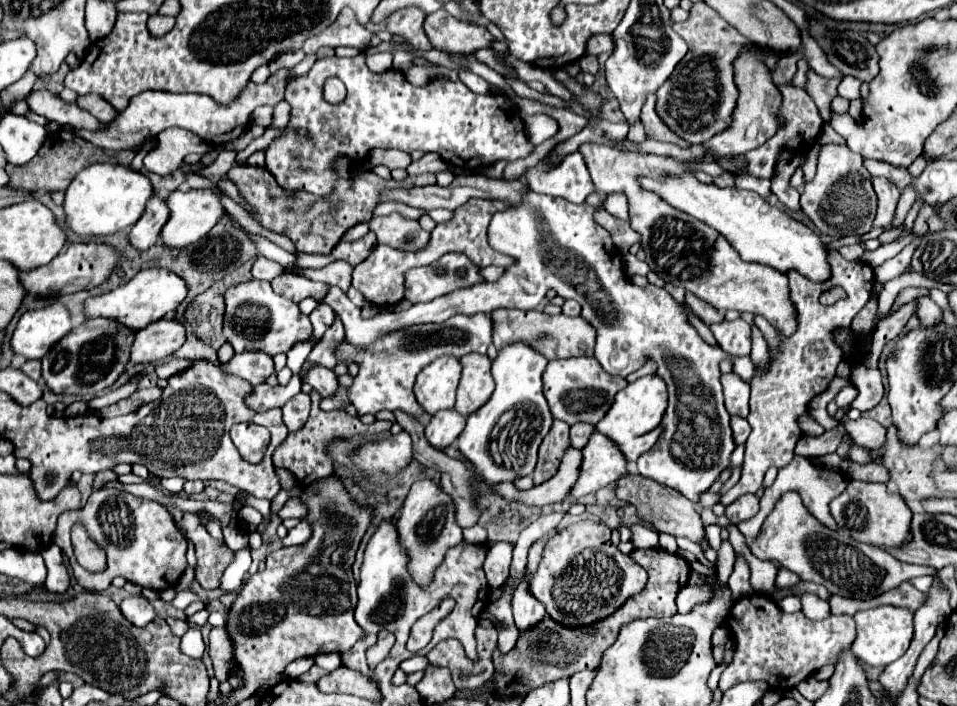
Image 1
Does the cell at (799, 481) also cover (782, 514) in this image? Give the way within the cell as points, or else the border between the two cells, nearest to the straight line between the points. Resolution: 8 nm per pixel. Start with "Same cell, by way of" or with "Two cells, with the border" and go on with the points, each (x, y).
Two cells, with the border (753, 541), (755, 537), (759, 536), (764, 520), (774, 510), (778, 500), (788, 492), (797, 492), (808, 512), (822, 524)

